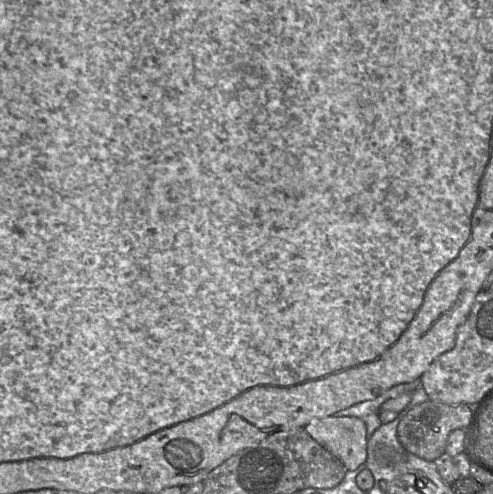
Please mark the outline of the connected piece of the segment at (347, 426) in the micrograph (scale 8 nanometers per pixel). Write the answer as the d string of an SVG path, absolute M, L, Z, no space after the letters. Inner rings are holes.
M354 416L312 420L305 431L325 449L338 457L349 471L367 460L367 428L365 422Z

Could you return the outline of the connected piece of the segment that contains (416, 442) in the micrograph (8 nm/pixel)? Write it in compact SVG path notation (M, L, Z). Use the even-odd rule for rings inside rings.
M428 400L410 408L397 427L397 438L404 449L422 459L434 461L446 453L449 434L456 430L465 430L472 421L472 410L465 403L450 405Z

